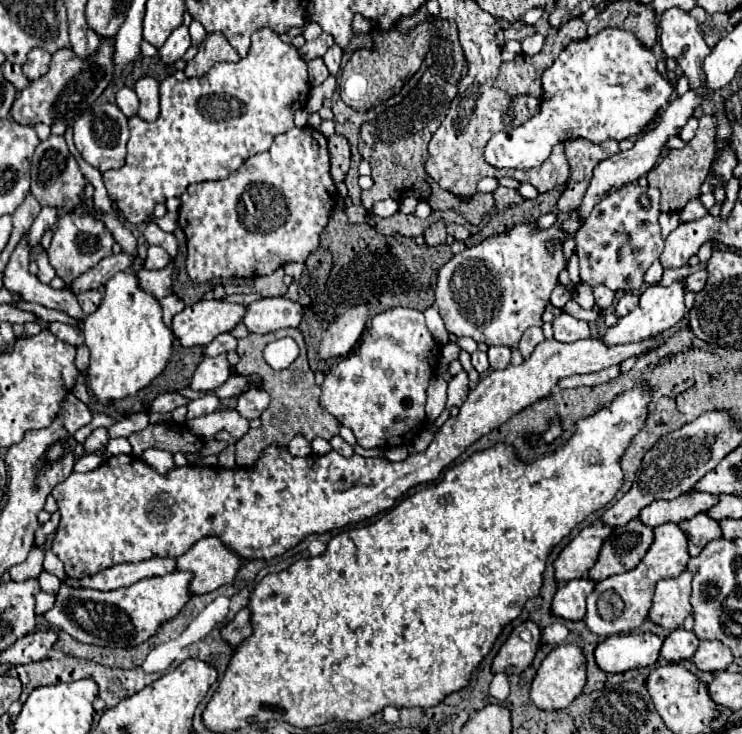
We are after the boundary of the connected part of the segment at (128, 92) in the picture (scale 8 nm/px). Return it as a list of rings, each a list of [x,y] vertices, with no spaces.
[[[130,87],[118,89],[118,93],[116,93],[116,105],[122,109],[122,113],[126,117],[134,117],[136,111],[138,111],[138,97],[136,97],[134,89],[130,89]]]

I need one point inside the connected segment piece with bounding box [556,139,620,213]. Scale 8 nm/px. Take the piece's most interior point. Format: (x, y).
(583, 156)

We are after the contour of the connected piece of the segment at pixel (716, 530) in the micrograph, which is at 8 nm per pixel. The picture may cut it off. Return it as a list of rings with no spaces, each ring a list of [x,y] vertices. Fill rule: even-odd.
[[[700,513],[684,523],[680,523],[680,527],[688,533],[690,537],[690,557],[700,555],[700,551],[714,539],[720,539],[720,523],[712,517],[708,517],[706,513]]]

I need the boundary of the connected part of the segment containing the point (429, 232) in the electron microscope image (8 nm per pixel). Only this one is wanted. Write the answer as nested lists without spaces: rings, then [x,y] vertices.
[[[444,219],[434,221],[434,223],[424,231],[424,239],[426,239],[428,245],[446,243],[446,237],[448,237],[448,233],[446,233],[446,223],[444,223]]]

